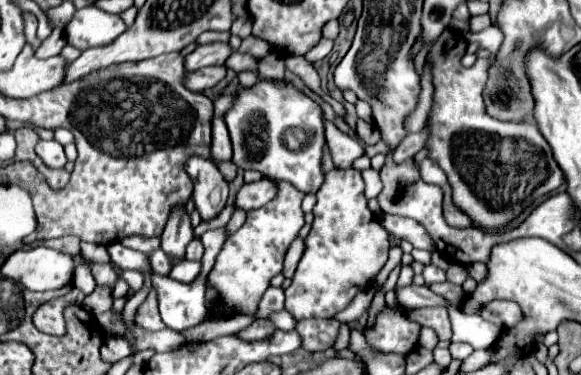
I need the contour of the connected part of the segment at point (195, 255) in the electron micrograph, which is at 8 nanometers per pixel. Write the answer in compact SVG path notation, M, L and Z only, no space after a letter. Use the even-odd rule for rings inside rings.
M192 239L192 241L188 243L188 247L186 247L186 259L190 259L190 261L200 261L202 255L204 255L204 245L202 245L202 241L200 241L200 239Z

